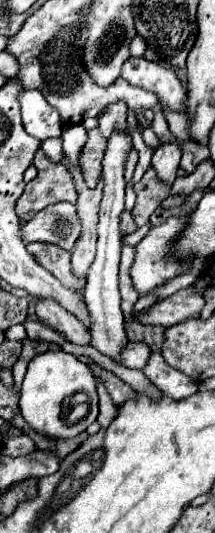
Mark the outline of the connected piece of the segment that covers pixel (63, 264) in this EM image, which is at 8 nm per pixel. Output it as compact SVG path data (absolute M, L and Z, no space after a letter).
M28 243L26 245L28 253L34 255L34 259L52 275L56 275L56 279L60 279L60 283L64 283L64 287L72 289L72 291L82 291L84 289L84 279L76 279L76 275L72 275L72 267L70 267L70 253L56 247L56 245L48 245L48 243Z

